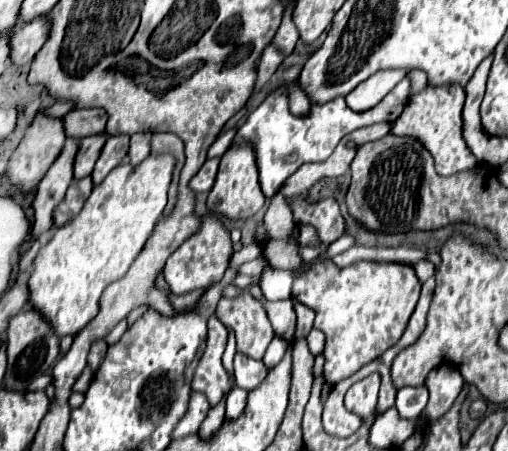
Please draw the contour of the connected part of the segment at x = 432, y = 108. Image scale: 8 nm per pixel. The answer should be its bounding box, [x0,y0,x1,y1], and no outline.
[391,84,480,176]

